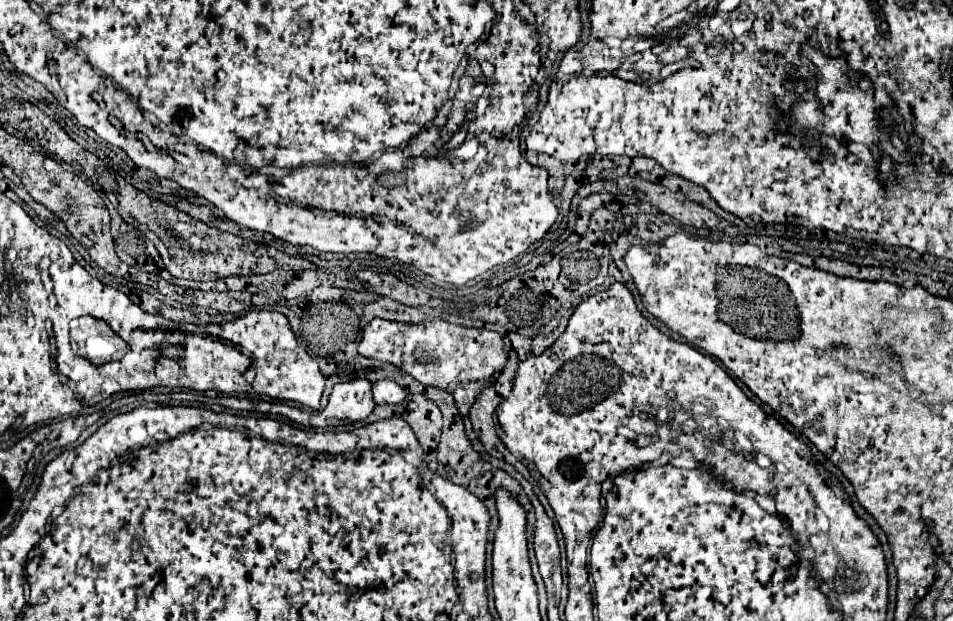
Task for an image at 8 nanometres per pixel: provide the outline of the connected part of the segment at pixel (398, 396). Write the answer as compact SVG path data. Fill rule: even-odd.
M385 378L385 380L377 380L373 384L373 398L377 404L399 404L403 402L403 398L407 396L405 388L401 388L397 382Z

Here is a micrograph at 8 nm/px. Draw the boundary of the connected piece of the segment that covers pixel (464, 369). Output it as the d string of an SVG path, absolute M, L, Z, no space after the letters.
M373 318L363 330L363 338L357 350L361 356L395 364L397 368L411 374L423 386L437 386L451 392L463 416L469 440L479 452L483 452L481 442L479 440L475 442L473 438L475 430L469 420L469 410L475 398L489 386L491 376L497 370L503 370L503 366L509 360L505 350L505 340L501 334L485 328L455 326L445 320L425 320L419 324L407 324L407 322Z

